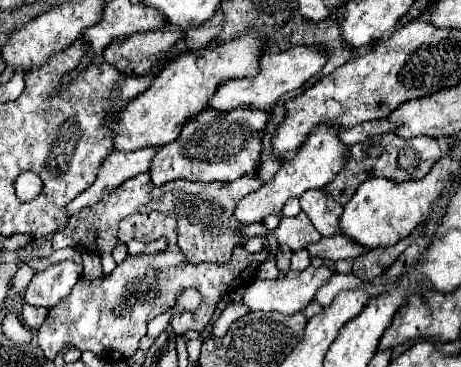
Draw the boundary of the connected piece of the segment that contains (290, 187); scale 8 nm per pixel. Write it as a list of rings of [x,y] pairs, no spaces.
[[[316,128],[306,144],[302,144],[302,148],[298,148],[296,154],[292,154],[290,160],[284,160],[280,170],[276,172],[276,176],[272,180],[268,180],[266,184],[262,184],[262,188],[258,188],[256,192],[244,196],[236,210],[234,210],[234,218],[248,226],[248,224],[256,224],[256,222],[262,222],[266,216],[270,214],[280,214],[286,200],[296,196],[300,198],[306,190],[312,190],[312,188],[322,188],[330,182],[330,178],[334,178],[342,164],[344,164],[344,152],[346,152],[346,146],[340,144],[338,136],[336,136],[336,128]]]

